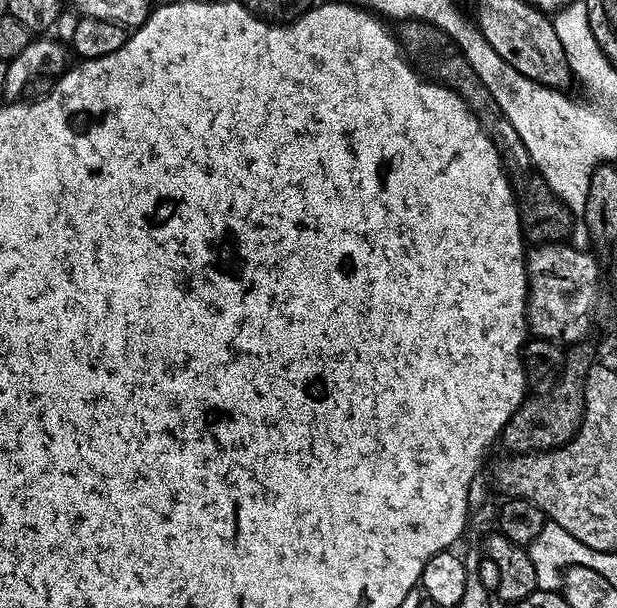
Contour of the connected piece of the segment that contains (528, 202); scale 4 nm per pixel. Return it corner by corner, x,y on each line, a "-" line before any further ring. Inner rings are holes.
411,19
400,24
399,42
414,67
424,78
436,81
450,87
475,113
475,117
483,125
483,129
491,136
497,151
501,154
501,164
509,174
509,184
513,187
513,194
517,197
517,207
521,210
521,230
526,240
534,244
558,243
568,240
575,230
574,212
547,185
547,181
537,172
537,167
531,161
531,153
527,153
527,145
515,133
515,125
507,121
503,109
491,97
491,89
479,81
475,69
467,61
465,52
456,47
448,35
442,33
438,27
429,23
420,23
-
534,239
534,240
533,240

